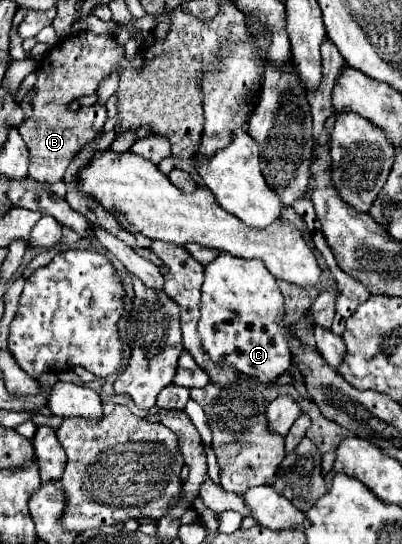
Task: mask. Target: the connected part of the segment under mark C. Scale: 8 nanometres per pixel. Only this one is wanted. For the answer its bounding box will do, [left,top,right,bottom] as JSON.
[199,252,293,384]

